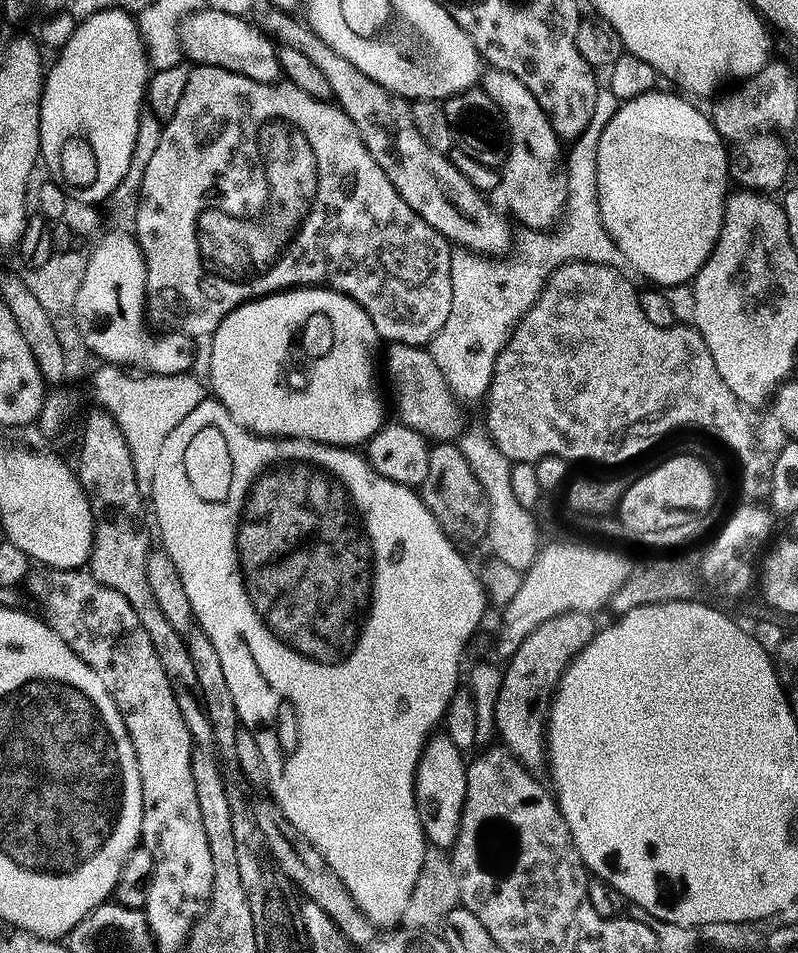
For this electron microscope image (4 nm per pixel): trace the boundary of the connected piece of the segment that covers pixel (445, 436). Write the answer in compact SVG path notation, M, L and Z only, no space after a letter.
M389 343L388 357L383 357L382 372L388 375L388 384L392 387L392 400L396 403L399 423L410 426L427 436L432 442L452 442L461 435L460 408L442 370L434 362L427 347L414 344Z

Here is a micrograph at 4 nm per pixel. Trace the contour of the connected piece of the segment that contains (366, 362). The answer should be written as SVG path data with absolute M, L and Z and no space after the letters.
M289 288L287 292L275 292L257 300L248 300L240 304L222 322L210 337L212 349L208 352L208 380L210 392L215 399L234 418L234 422L241 424L246 431L254 432L258 436L271 436L273 438L287 438L289 440L313 440L319 444L334 444L337 446L360 446L367 442L379 428L386 423L384 417L384 400L380 397L380 388L376 385L376 372L378 376L378 356L376 360L376 347L382 344L380 335L374 330L374 322L350 297L343 296L332 288Z

